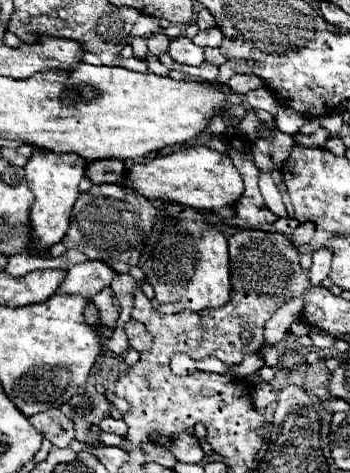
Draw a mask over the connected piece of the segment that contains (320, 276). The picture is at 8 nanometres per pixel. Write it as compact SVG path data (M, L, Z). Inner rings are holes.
M328 246L318 248L312 254L312 268L310 268L310 282L312 284L320 284L328 276L330 266L332 266L332 256L334 256L334 252Z

